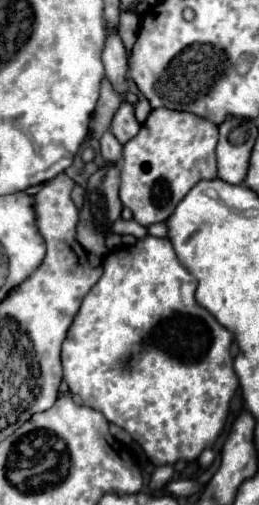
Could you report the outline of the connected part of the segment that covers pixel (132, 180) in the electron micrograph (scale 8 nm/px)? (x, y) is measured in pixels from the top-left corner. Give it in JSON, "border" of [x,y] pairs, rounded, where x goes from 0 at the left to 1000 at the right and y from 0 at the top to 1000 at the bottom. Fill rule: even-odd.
{"border":[[[591,216],[529,271],[475,291],[467,402],[514,418],[514,434],[568,450],[637,438],[730,374],[776,354],[838,350],[838,248],[737,224]]]}

